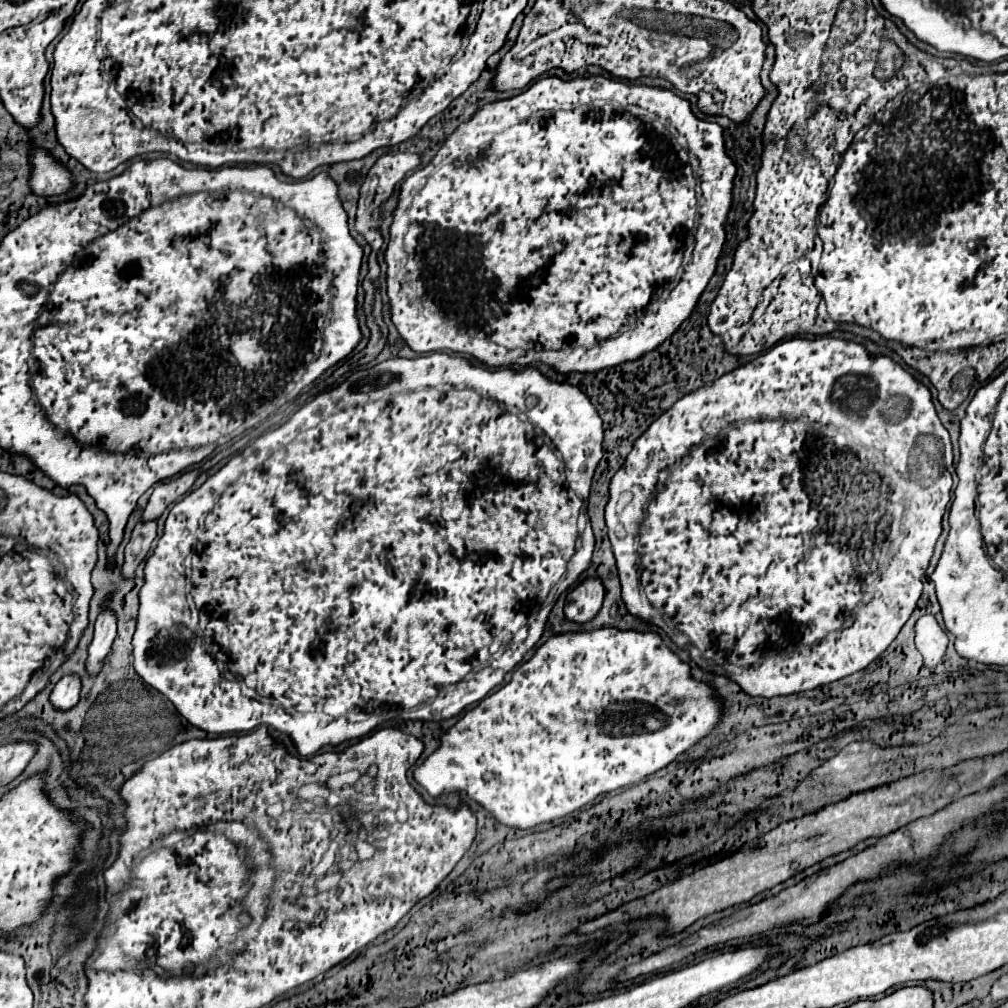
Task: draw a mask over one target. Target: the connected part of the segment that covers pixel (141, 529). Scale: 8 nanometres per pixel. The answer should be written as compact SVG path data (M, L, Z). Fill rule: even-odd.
M140 521L134 527L130 543L126 545L126 559L124 559L124 567L122 567L122 575L126 579L134 577L134 571L136 571L138 563L146 559L154 537L156 537L156 521Z

